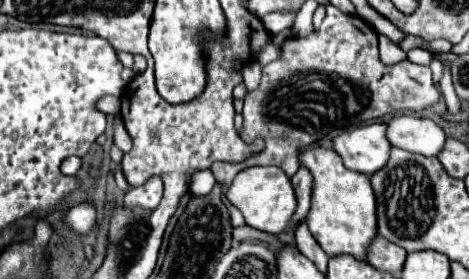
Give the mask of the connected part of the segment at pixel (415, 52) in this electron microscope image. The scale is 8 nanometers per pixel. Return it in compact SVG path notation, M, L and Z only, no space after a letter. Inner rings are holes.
M412 48L406 58L414 64L428 64L432 60L432 54L428 50L422 50L422 48Z

